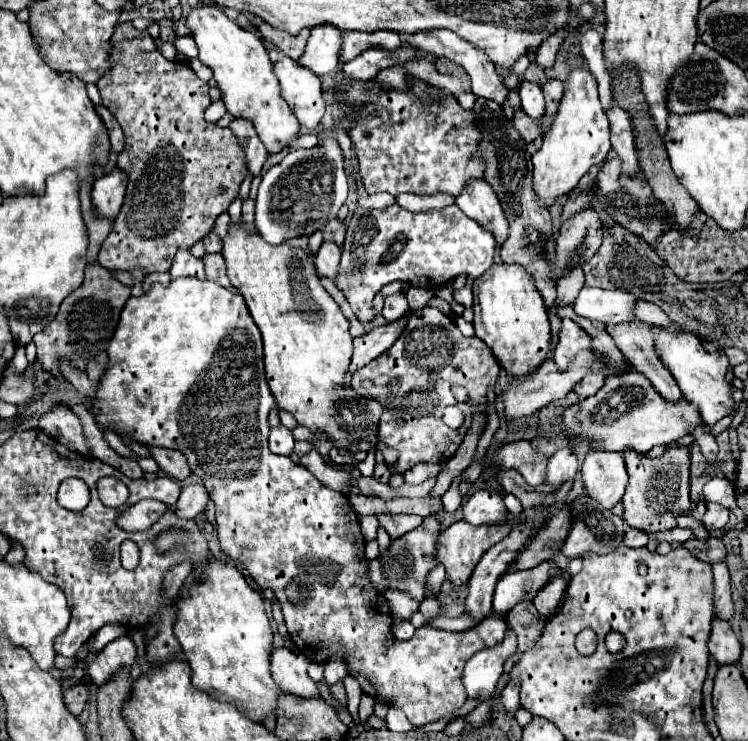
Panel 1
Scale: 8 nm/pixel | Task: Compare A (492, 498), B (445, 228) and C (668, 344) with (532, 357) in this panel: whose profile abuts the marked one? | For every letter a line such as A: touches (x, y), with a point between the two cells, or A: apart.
A: apart
B: touches (483, 272)
C: apart

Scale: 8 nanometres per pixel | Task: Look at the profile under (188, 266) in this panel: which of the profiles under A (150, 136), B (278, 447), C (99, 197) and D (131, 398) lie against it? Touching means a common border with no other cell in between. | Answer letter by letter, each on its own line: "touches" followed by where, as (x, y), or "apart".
A: touches (174, 257)
B: apart
C: apart
D: touches (190, 276)

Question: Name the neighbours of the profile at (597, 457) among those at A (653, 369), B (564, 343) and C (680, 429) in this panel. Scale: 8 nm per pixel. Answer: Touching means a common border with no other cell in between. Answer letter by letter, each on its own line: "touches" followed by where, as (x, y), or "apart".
A: apart
B: apart
C: touches (603, 448)

